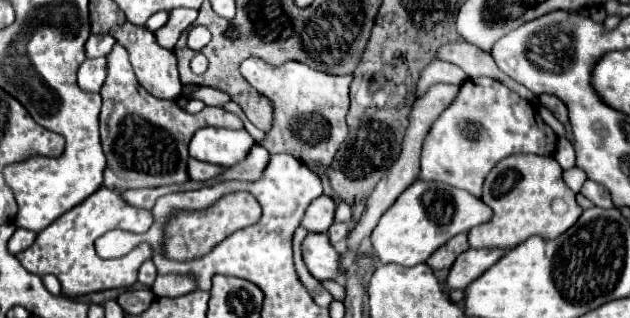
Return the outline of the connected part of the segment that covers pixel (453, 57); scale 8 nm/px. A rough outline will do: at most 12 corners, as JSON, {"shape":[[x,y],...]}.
{"shape":[[467,42],[447,44],[439,60],[469,78],[498,79],[537,107],[532,92],[499,70],[489,52]]}

